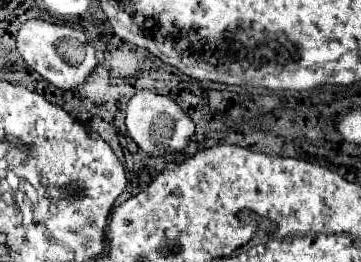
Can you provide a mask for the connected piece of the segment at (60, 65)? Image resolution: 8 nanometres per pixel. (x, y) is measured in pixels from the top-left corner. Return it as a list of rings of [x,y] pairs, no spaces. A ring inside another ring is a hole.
[[[28,19],[16,35],[16,47],[24,57],[24,61],[36,73],[40,73],[46,81],[50,81],[54,87],[60,87],[60,89],[74,89],[96,67],[94,49],[88,45],[84,33],[74,27],[60,27],[50,21]]]

